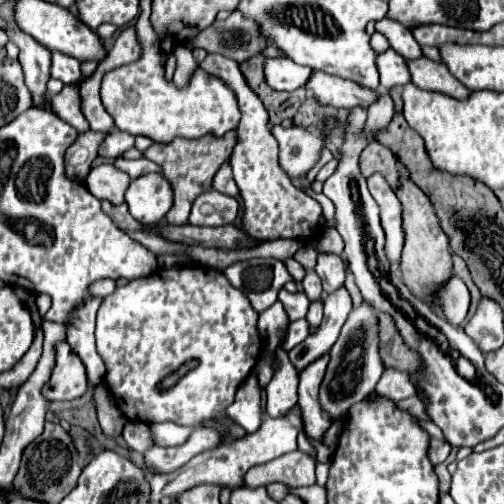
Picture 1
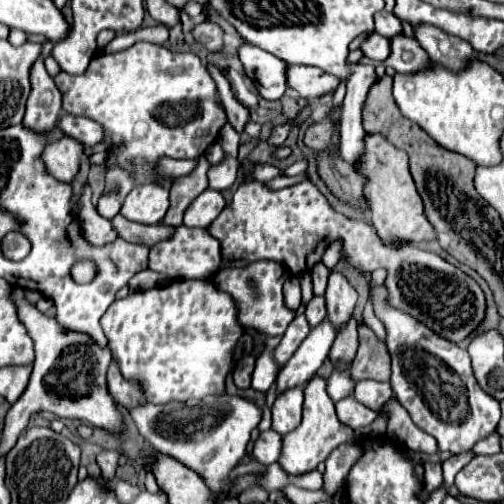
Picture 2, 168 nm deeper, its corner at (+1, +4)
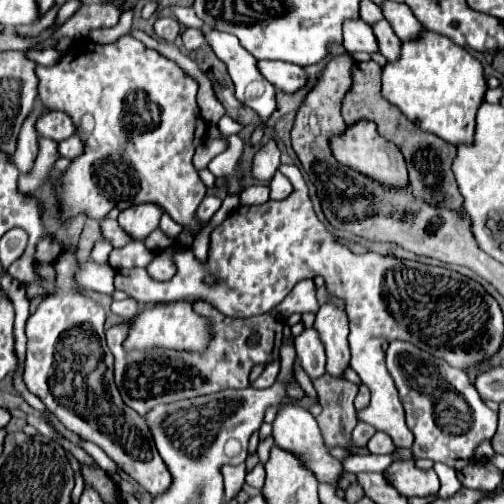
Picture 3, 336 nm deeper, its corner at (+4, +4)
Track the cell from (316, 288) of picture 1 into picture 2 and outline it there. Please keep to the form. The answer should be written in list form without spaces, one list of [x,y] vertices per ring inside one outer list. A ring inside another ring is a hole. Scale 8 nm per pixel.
[[[315,296],[315,298],[307,304],[307,308],[305,308],[305,316],[307,316],[307,322],[309,322],[311,330],[313,330],[317,324],[321,324],[321,322],[325,320],[325,300],[319,298],[319,296]]]

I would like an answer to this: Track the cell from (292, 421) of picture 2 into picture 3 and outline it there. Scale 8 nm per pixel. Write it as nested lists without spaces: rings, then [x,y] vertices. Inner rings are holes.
[[[292,400],[282,402],[278,408],[278,414],[274,418],[274,424],[272,424],[272,436],[274,436],[276,446],[290,450],[302,458],[306,462],[306,466],[316,474],[318,482],[328,482],[328,484],[336,486],[336,480],[342,474],[342,464],[328,454],[328,448],[324,446],[316,418],[306,408],[302,408],[298,402],[292,402]]]

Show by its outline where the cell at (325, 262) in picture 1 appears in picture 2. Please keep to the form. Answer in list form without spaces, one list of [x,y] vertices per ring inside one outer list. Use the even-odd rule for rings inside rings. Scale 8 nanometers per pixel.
[[[331,272],[325,292],[325,304],[327,304],[327,320],[331,320],[337,332],[351,320],[355,302],[357,302],[357,292],[345,280],[345,276],[341,276],[339,272]]]

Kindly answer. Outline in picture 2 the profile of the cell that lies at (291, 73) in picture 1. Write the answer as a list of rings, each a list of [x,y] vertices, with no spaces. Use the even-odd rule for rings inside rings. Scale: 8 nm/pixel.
[[[247,42],[239,46],[239,60],[261,98],[273,102],[283,96],[287,88],[287,80],[283,76],[283,72],[287,72],[287,64],[283,64],[283,60],[277,60],[277,56],[271,56],[269,52]]]

